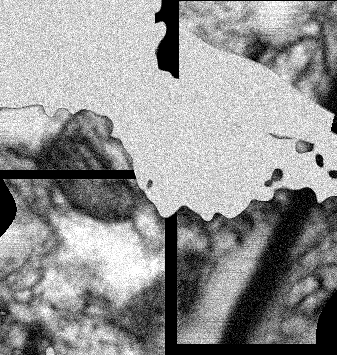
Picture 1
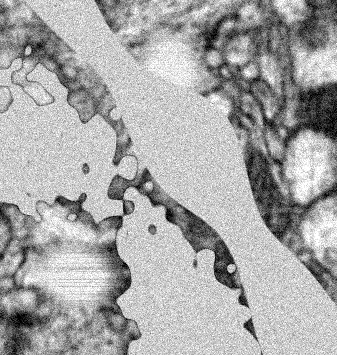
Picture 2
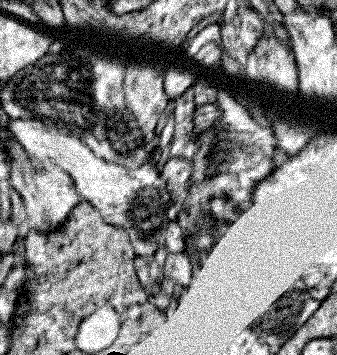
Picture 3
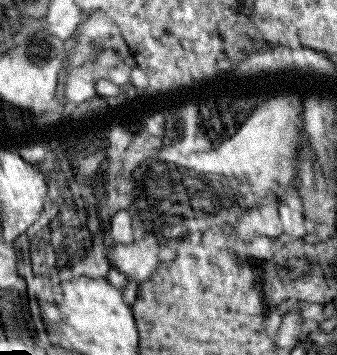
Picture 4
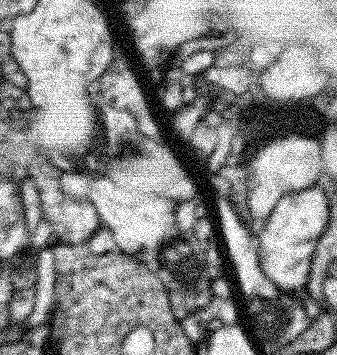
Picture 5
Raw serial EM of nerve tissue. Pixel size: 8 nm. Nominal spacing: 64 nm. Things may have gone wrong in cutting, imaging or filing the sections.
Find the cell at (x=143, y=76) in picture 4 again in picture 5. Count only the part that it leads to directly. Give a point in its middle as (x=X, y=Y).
(x=173, y=96)

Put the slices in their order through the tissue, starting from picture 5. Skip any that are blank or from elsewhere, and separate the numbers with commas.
5, 3, 1, 2, 4

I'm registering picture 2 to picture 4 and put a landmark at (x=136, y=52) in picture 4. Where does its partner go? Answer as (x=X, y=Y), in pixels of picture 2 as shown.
(x=205, y=35)

